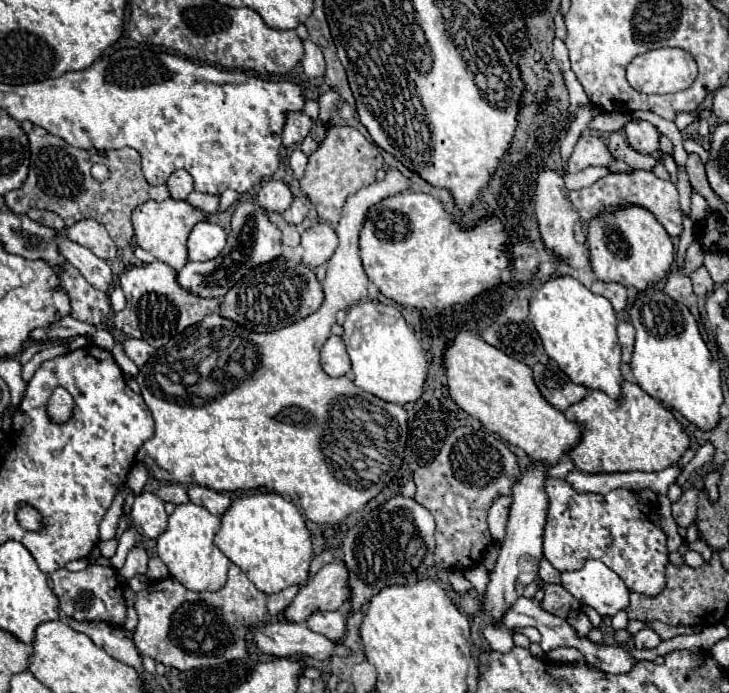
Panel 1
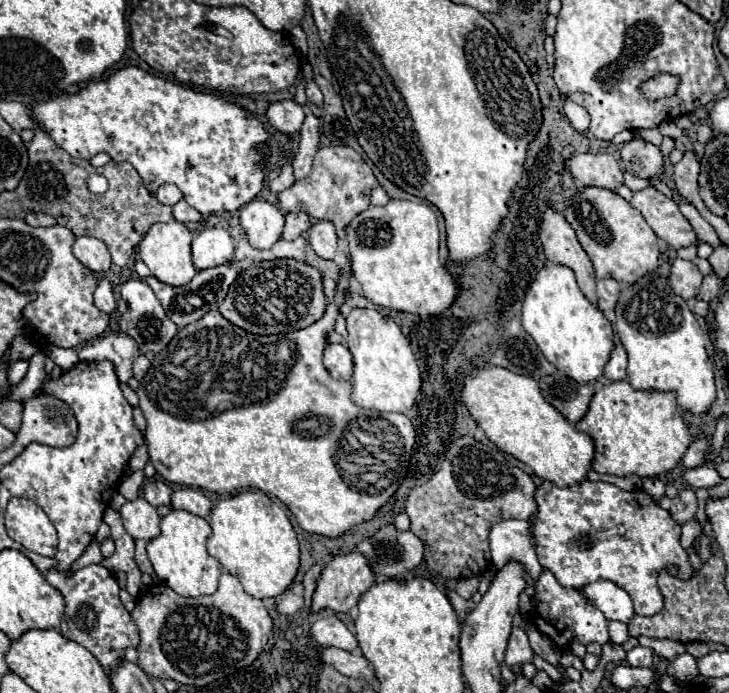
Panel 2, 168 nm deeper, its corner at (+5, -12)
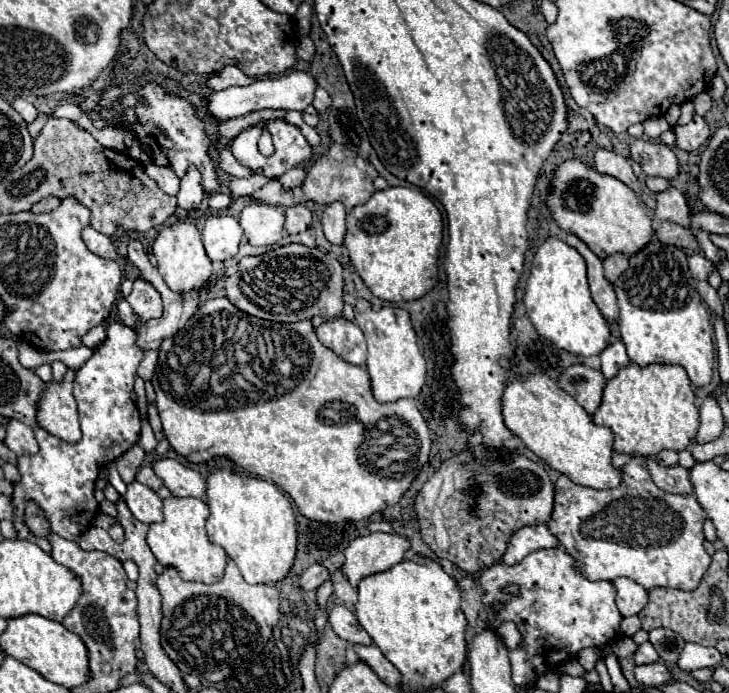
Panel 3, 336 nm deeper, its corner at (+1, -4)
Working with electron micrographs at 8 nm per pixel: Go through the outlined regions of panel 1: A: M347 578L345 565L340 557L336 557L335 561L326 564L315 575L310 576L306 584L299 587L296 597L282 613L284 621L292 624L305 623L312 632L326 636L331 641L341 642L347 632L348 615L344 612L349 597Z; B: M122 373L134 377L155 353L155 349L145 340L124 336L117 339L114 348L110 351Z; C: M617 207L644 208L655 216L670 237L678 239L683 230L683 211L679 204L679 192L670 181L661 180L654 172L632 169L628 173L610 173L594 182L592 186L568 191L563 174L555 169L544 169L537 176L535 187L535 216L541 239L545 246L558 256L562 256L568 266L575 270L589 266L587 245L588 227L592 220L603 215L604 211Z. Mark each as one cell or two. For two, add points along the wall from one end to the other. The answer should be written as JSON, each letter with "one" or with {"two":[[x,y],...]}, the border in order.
{"A":{"two":[[343,610],[339,608],[316,611],[305,622]]},"B":{"two":[[122,340],[120,342],[121,349],[138,367]]},"C":{"two":[[569,191],[568,199],[576,210],[581,227],[586,233]]}}

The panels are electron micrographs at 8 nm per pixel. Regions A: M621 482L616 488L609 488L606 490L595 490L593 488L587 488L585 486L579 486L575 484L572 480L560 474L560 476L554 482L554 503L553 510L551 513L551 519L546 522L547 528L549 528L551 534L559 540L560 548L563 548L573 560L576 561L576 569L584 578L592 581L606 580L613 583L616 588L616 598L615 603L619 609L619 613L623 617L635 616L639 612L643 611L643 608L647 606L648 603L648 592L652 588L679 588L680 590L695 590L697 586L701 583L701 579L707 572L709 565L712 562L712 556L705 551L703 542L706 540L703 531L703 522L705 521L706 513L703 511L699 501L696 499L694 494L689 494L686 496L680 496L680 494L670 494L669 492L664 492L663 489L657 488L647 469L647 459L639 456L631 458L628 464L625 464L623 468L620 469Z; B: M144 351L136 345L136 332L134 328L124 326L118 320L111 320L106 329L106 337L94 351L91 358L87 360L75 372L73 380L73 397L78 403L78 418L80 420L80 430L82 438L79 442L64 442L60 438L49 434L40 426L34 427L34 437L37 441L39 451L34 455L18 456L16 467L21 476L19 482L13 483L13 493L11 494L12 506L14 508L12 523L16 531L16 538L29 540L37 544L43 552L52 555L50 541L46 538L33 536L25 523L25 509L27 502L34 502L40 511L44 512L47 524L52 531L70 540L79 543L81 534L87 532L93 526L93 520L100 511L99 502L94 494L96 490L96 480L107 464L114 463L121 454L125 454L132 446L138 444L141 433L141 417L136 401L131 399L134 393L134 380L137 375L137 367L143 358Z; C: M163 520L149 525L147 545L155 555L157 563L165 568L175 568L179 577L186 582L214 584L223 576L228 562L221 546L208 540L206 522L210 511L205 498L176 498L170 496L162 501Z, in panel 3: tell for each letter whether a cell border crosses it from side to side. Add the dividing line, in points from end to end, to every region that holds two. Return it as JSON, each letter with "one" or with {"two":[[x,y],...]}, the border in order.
{"A":{"two":[[612,582],[620,576],[630,577],[647,592]]},"B":"one","C":"one"}

